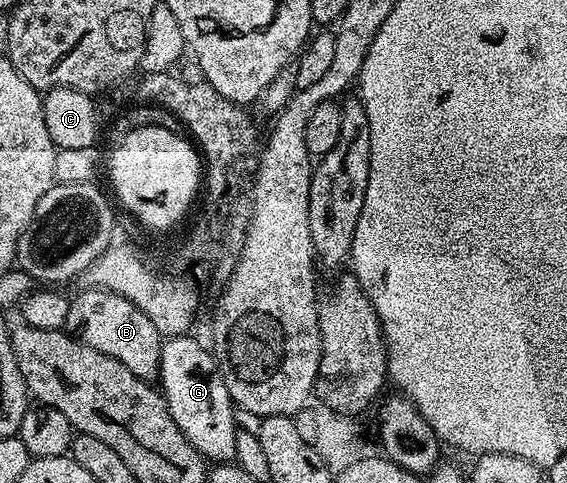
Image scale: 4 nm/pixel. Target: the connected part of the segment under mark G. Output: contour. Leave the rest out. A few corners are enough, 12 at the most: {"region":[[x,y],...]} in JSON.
{"region":[[162,343],[159,391],[214,465],[237,459],[235,405],[212,351]]}

